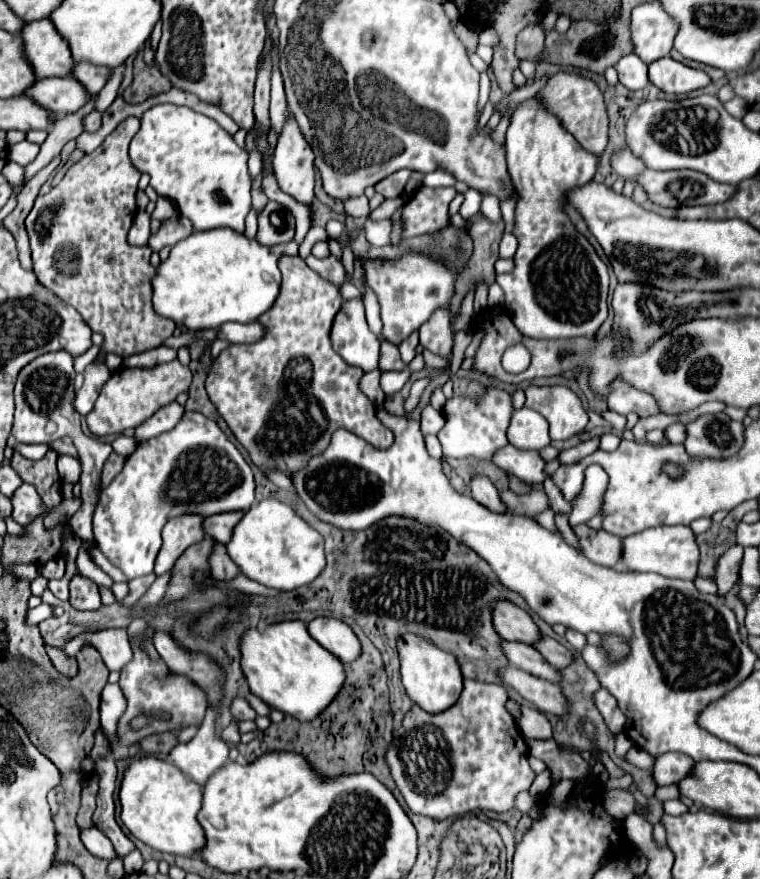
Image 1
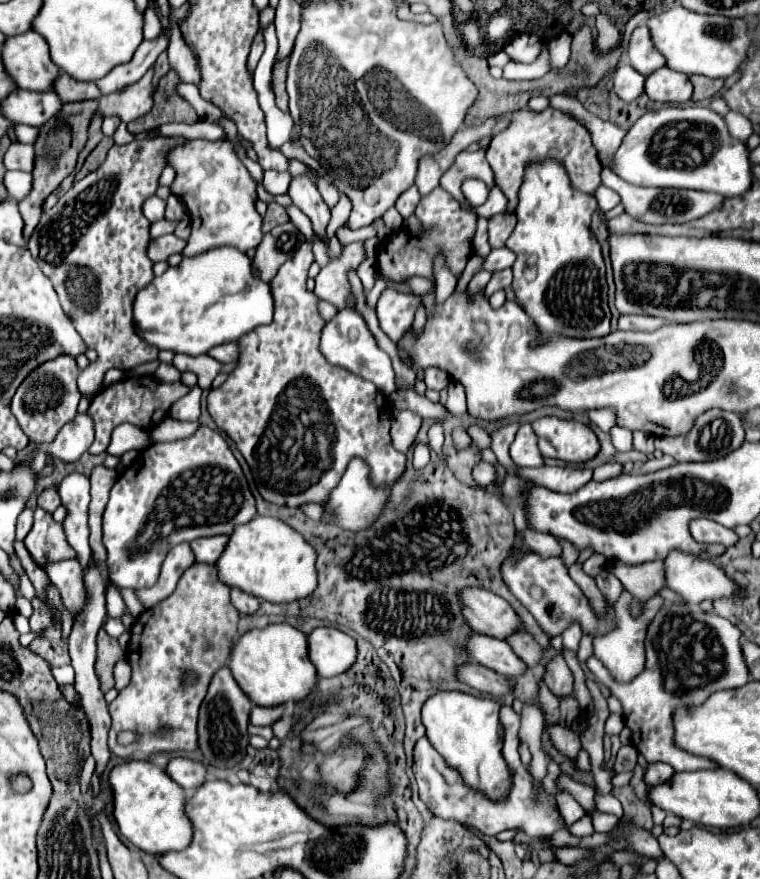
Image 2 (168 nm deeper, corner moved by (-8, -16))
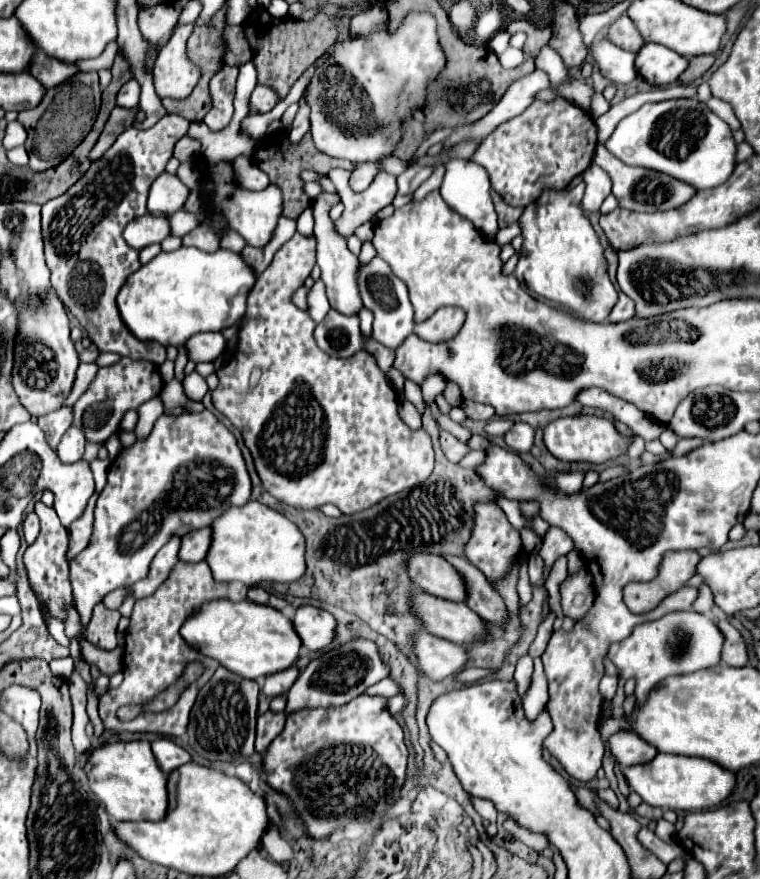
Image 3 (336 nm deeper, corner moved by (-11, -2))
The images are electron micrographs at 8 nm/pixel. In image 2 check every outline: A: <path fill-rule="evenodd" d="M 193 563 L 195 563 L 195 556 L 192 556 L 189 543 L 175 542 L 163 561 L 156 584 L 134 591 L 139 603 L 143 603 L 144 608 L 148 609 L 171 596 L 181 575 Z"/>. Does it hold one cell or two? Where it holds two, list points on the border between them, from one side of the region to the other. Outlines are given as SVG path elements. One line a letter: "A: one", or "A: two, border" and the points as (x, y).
A: one

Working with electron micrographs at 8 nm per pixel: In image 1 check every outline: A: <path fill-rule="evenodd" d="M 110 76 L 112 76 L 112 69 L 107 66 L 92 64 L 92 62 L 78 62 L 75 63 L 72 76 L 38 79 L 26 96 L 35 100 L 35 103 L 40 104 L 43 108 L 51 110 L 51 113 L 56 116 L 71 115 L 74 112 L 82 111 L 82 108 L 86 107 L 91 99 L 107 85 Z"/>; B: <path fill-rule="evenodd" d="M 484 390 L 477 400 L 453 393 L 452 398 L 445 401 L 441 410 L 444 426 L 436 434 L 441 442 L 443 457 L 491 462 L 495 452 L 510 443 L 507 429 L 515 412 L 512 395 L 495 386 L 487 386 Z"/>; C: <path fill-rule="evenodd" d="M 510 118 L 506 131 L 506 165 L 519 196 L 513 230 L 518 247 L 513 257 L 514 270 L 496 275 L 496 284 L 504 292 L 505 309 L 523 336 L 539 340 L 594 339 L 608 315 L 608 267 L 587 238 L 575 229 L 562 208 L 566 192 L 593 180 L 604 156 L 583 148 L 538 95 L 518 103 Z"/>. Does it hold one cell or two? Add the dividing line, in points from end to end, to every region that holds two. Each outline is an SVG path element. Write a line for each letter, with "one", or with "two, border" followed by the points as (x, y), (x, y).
A: two, border (71, 77), (75, 77), (93, 97)
B: one
C: one

